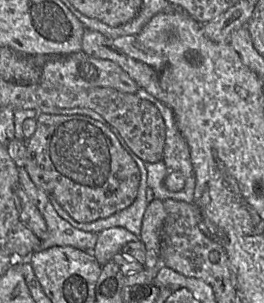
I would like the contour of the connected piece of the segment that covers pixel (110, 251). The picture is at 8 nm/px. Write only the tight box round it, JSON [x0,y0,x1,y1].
[92,227,140,266]

